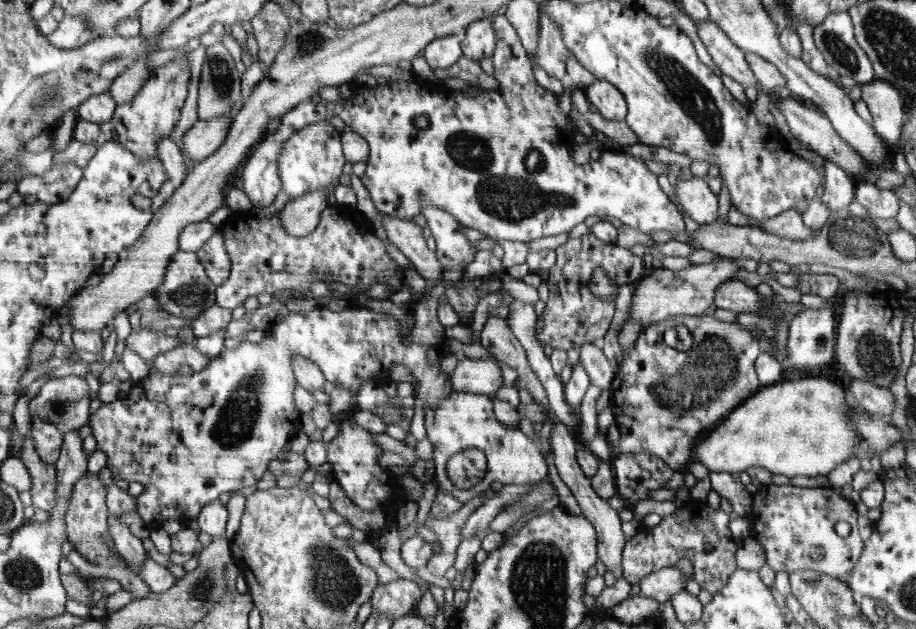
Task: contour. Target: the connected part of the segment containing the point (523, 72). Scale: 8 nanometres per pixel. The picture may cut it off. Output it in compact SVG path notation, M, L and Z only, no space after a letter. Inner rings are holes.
M494 14L490 19L496 33L492 53L493 78L499 83L499 88L466 98L461 91L449 90L443 80L430 83L414 76L412 81L388 80L384 87L378 85L368 91L358 88L341 102L322 101L315 104L310 101L298 104L281 118L278 129L258 144L240 173L239 186L248 196L253 209L270 207L284 186L280 159L285 143L302 128L330 122L333 116L338 116L368 142L371 154L361 181L368 189L378 213L391 218L412 221L415 216L422 214L425 207L435 207L452 214L462 226L483 232L489 238L526 243L546 236L570 233L576 224L584 222L588 216L610 216L649 235L654 231L672 234L684 231L682 214L658 185L657 173L642 161L622 151L604 148L600 158L591 160L586 166L572 162L570 148L564 141L560 142L560 132L574 132L572 126L568 126L568 116L560 109L561 96L538 85L533 73L532 57L524 48L512 22L499 14Z

